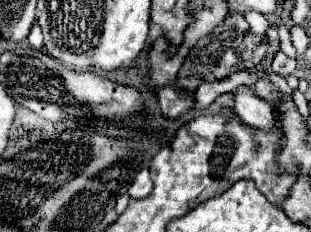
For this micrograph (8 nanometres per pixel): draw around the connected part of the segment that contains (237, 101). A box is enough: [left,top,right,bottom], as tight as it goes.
[234,87,274,131]

